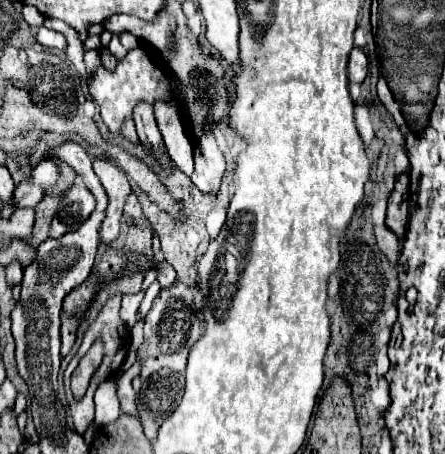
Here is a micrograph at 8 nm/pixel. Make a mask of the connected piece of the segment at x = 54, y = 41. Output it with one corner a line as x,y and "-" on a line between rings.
44,26
38,28
36,40
38,40
40,44
44,44
44,46
48,46
48,48
56,48
56,50
60,50
60,52
64,52
64,48
66,48
66,40
64,40
64,36
62,36
60,32
48,30
48,28
44,28

